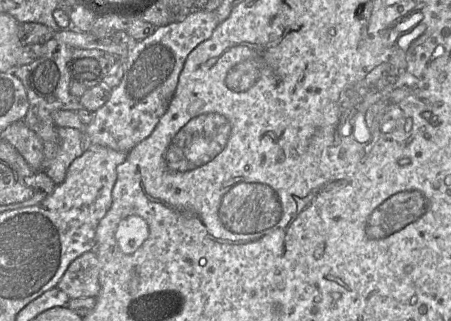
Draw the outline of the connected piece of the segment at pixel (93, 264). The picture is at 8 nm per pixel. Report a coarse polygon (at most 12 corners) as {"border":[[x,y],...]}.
{"border":[[94,251],[71,262],[57,287],[69,299],[96,297]]}

